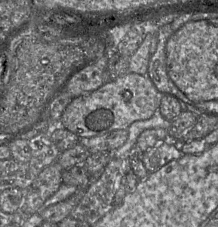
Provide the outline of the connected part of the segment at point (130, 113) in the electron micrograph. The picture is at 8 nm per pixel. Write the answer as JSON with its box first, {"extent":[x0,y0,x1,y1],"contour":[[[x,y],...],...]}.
{"extent":[59,72,161,139],"contour":[[[129,72],[87,95],[73,98],[64,110],[59,125],[80,139],[100,136],[114,130],[127,130],[133,122],[147,120],[159,110],[161,95],[148,75]]]}

